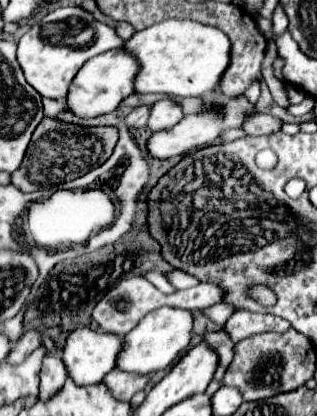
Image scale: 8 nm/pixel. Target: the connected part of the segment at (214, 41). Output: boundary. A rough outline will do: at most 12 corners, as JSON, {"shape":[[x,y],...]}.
{"shape":[[165,20],[125,40],[137,94],[203,96],[229,38]]}

